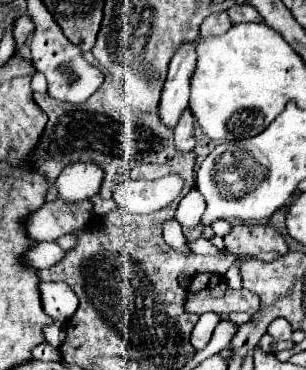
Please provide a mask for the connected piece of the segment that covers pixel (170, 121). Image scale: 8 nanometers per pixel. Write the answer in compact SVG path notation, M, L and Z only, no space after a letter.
M181 43L175 55L171 57L169 75L167 75L161 103L159 103L159 117L169 127L175 127L181 111L189 103L191 77L195 71L195 63L197 63L195 43Z

